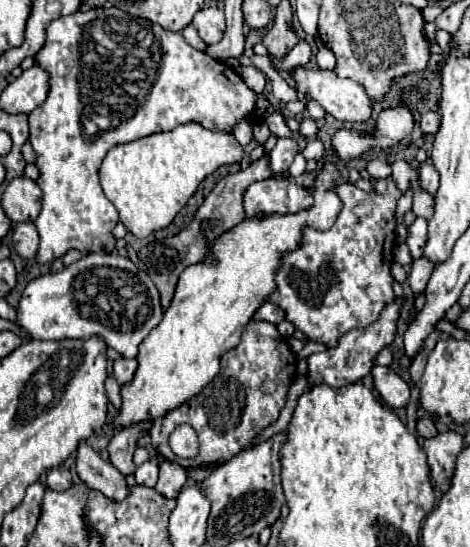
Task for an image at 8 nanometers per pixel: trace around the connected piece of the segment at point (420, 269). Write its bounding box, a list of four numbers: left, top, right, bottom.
[409,257,437,293]

